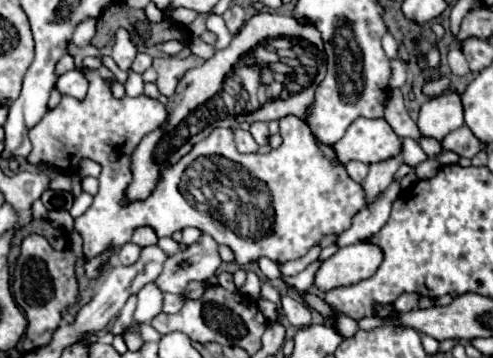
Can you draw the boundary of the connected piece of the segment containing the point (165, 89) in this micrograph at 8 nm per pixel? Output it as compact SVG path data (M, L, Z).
M199 56L189 58L155 58L153 68L157 72L157 86L163 96L171 96L175 92L177 82L183 78L183 74L195 66L201 66L205 60Z

